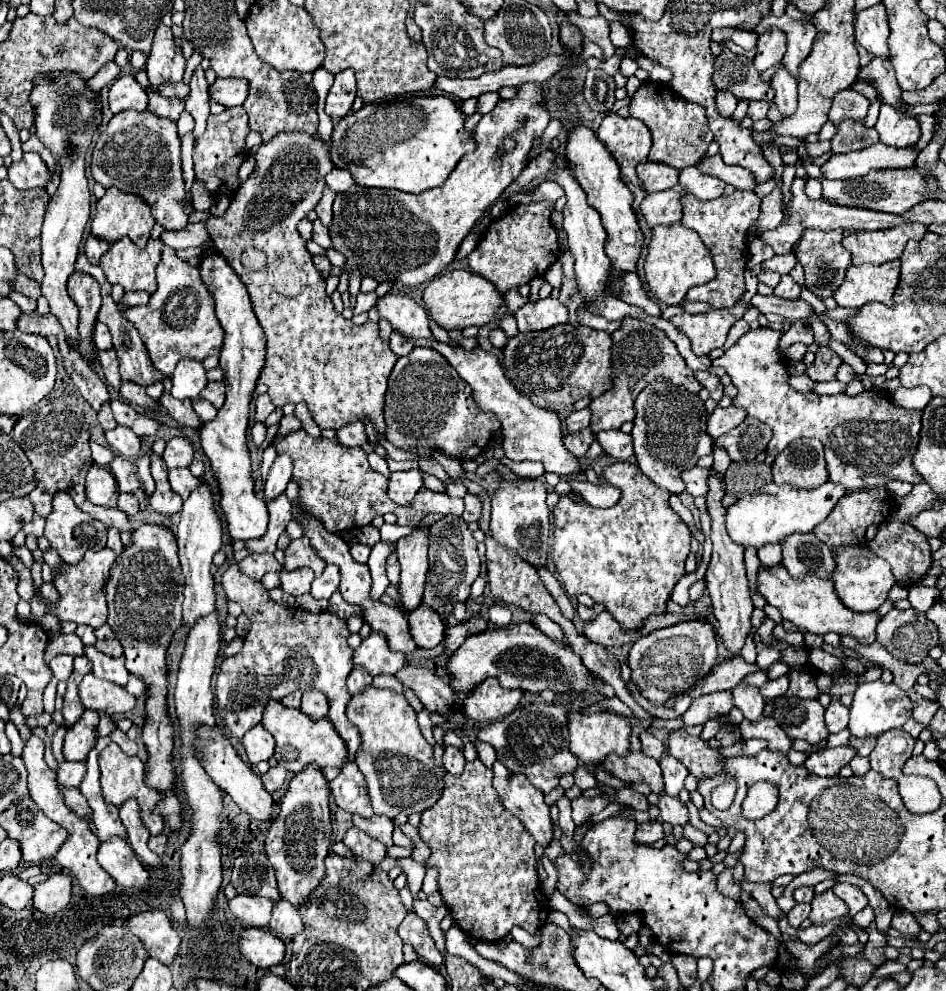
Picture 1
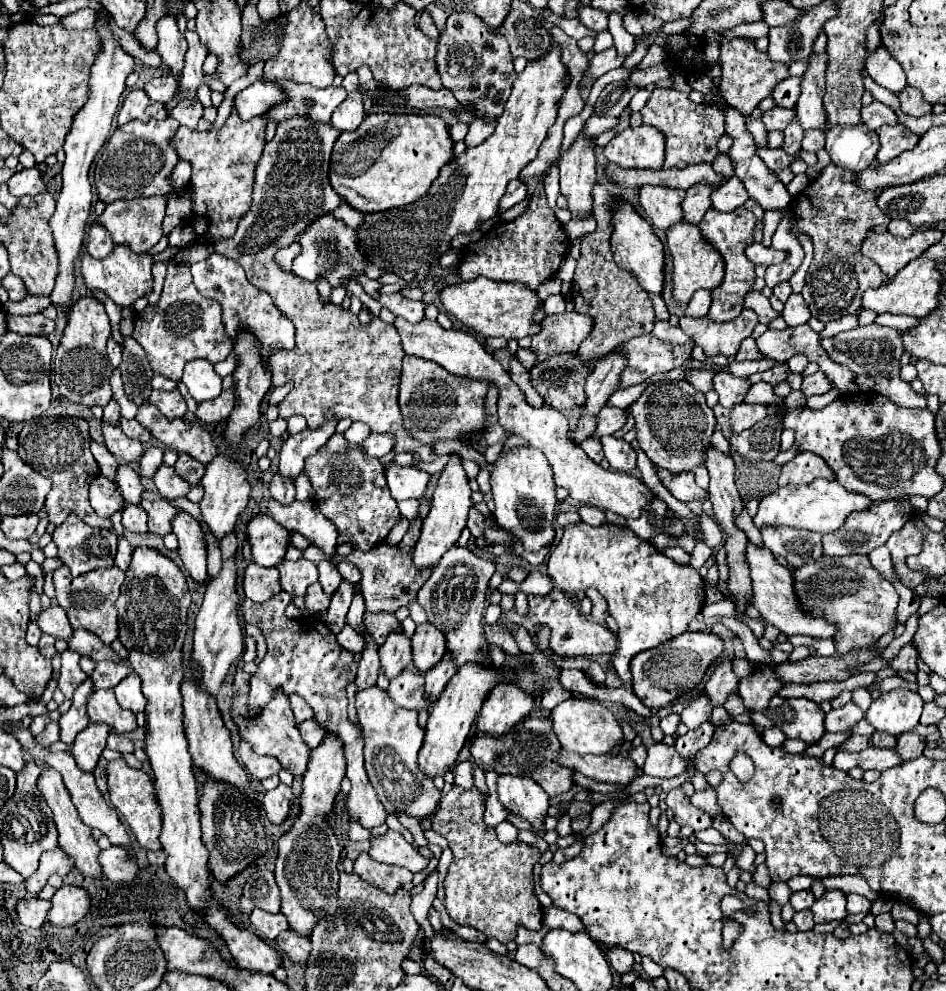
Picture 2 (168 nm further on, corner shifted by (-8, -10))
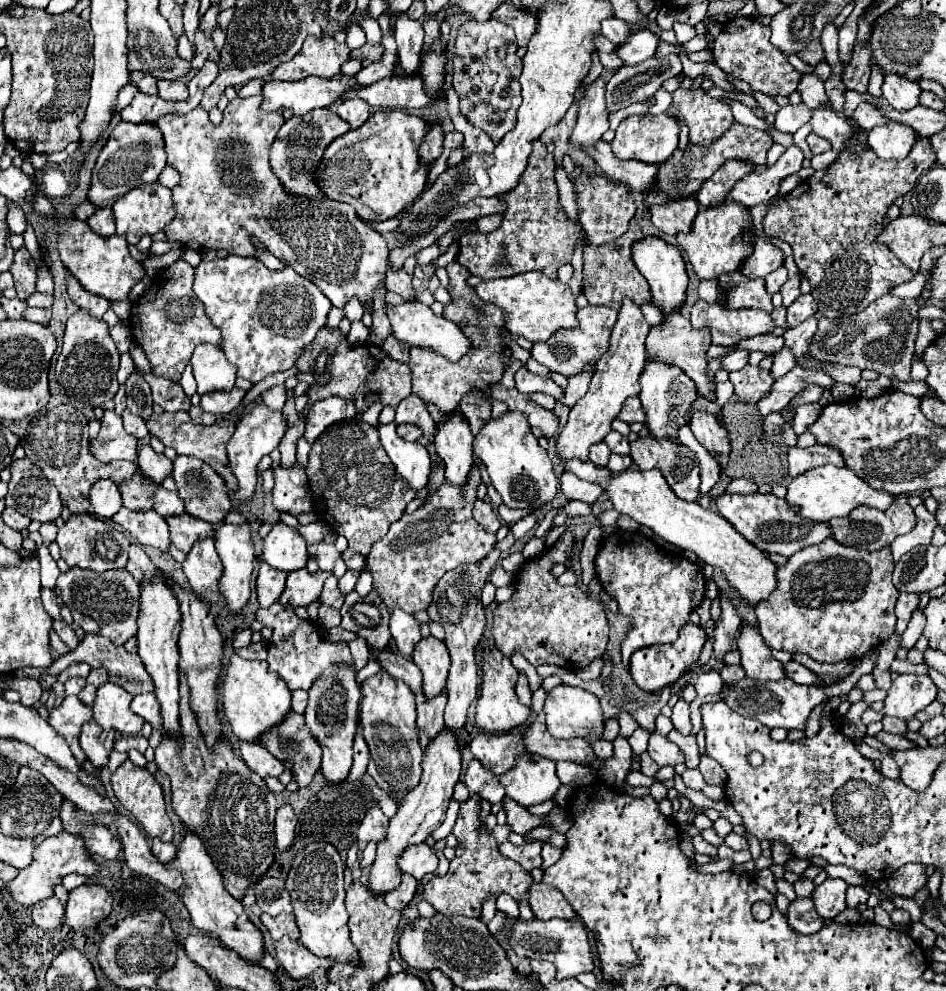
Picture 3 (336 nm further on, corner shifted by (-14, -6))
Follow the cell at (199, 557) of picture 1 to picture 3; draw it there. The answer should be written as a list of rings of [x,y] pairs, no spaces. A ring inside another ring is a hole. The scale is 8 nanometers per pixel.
[[[258,404],[248,416],[244,416],[238,426],[236,426],[236,432],[234,436],[230,438],[228,442],[228,462],[230,462],[230,470],[232,474],[236,476],[238,480],[238,486],[236,490],[228,490],[228,498],[234,506],[240,506],[242,502],[248,502],[252,496],[254,496],[254,490],[256,490],[256,466],[260,462],[260,458],[264,454],[270,454],[278,442],[282,440],[286,432],[286,422],[282,420],[282,412],[280,410],[270,410],[266,404]]]

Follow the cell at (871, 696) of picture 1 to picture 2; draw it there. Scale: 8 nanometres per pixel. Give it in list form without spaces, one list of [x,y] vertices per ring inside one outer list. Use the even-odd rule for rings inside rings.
[[[894,688],[886,694],[880,694],[866,712],[866,720],[876,730],[886,730],[894,736],[902,732],[910,732],[918,726],[918,718],[922,714],[924,700],[918,692],[908,688]]]

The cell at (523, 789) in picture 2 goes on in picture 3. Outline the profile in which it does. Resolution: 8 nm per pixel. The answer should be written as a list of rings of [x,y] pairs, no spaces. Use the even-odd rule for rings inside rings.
[[[536,756],[534,760],[530,758],[518,758],[516,768],[508,770],[506,774],[500,776],[502,786],[506,788],[506,796],[512,798],[514,802],[518,802],[520,806],[534,806],[534,804],[542,804],[544,800],[552,798],[556,794],[556,790],[560,788],[560,780],[556,776],[556,762]]]

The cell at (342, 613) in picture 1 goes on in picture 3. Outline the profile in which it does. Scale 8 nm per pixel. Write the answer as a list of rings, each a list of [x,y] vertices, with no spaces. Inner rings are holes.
[[[348,570],[348,572],[340,578],[338,588],[340,588],[340,592],[342,592],[344,596],[346,596],[346,594],[350,594],[350,592],[354,590],[354,584],[356,584],[358,576],[360,576],[360,570]]]

